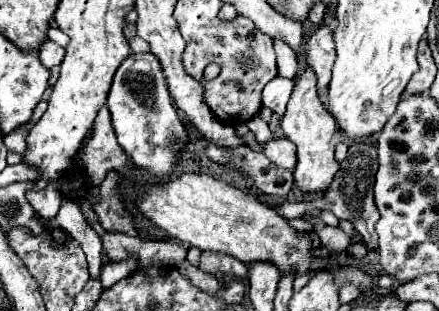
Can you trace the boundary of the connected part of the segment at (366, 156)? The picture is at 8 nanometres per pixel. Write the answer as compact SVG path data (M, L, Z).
M352 143L348 149L348 157L340 163L340 169L334 175L328 191L324 191L320 199L316 199L316 209L330 209L338 219L350 221L354 225L354 231L362 235L362 241L370 251L378 249L378 235L374 231L374 225L380 219L380 213L374 205L374 195L372 195L372 183L374 183L376 169L378 169L376 147Z

